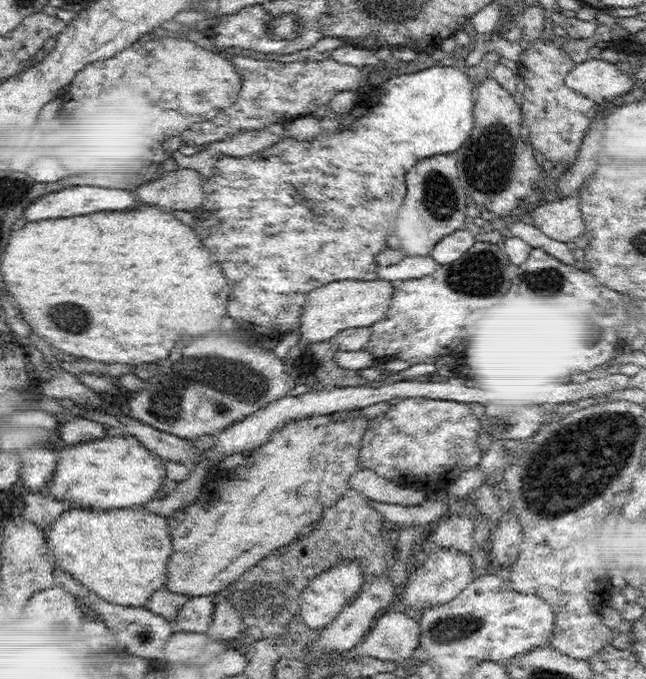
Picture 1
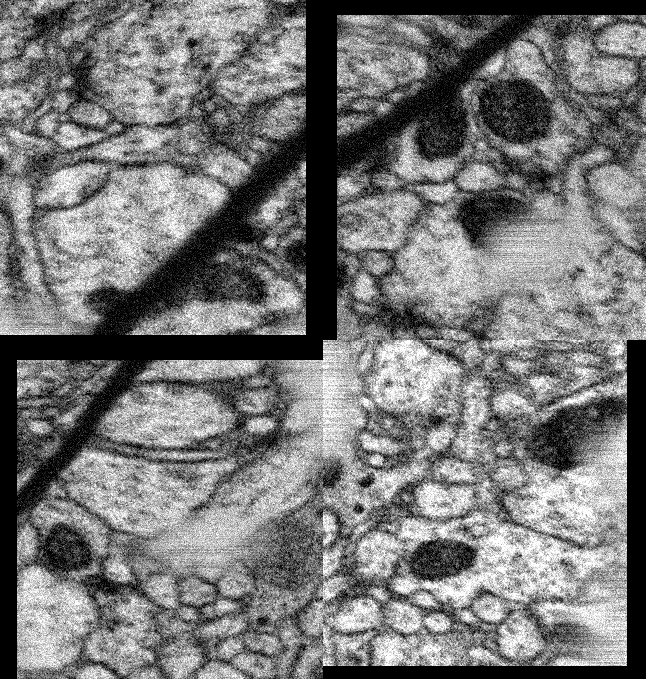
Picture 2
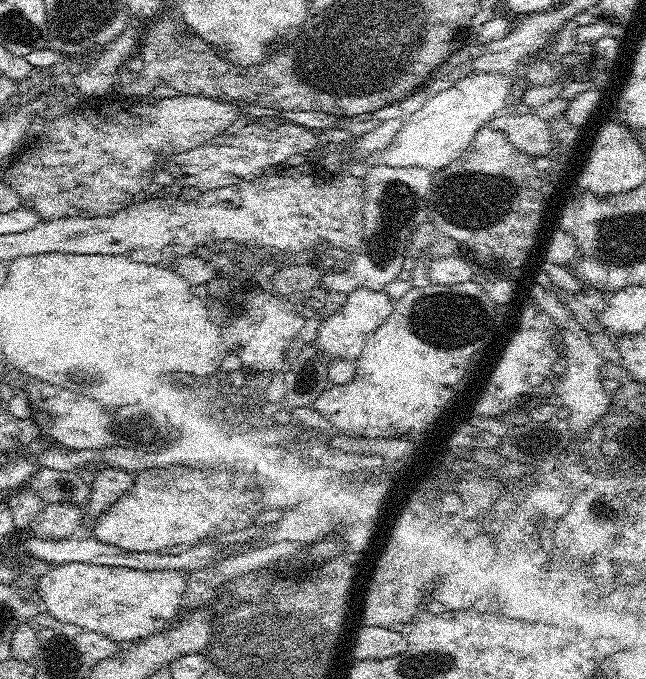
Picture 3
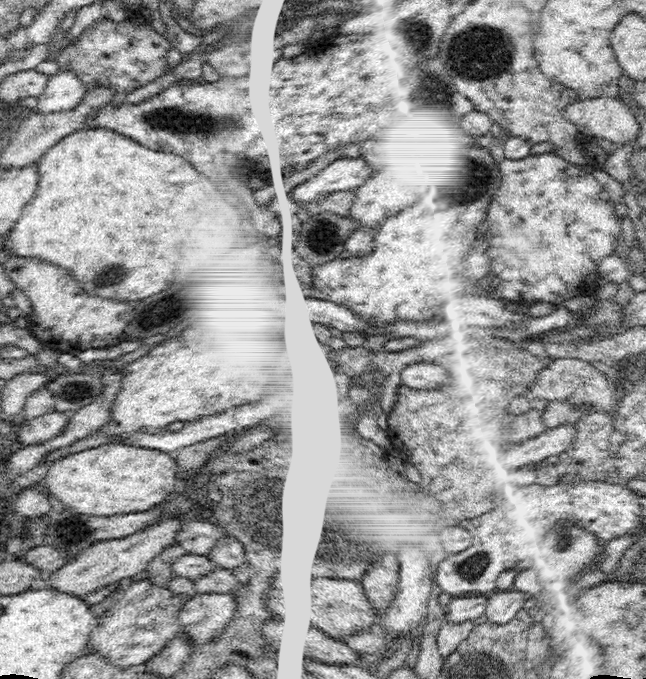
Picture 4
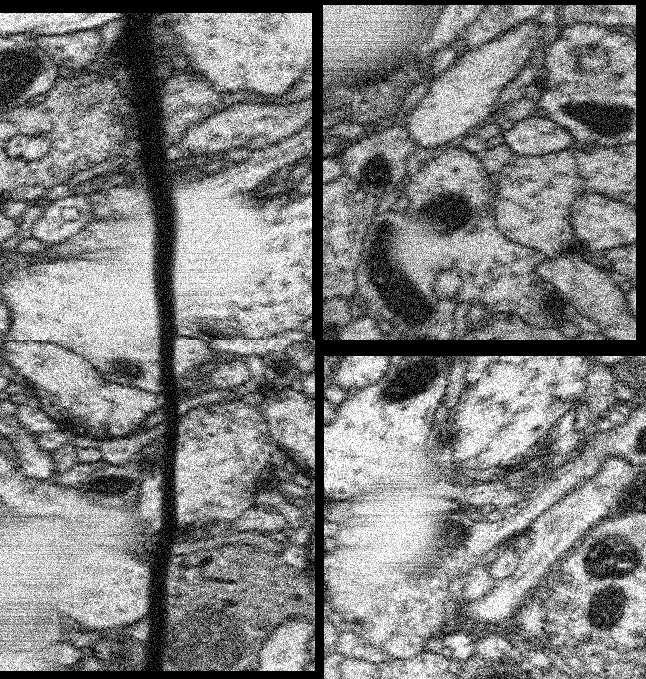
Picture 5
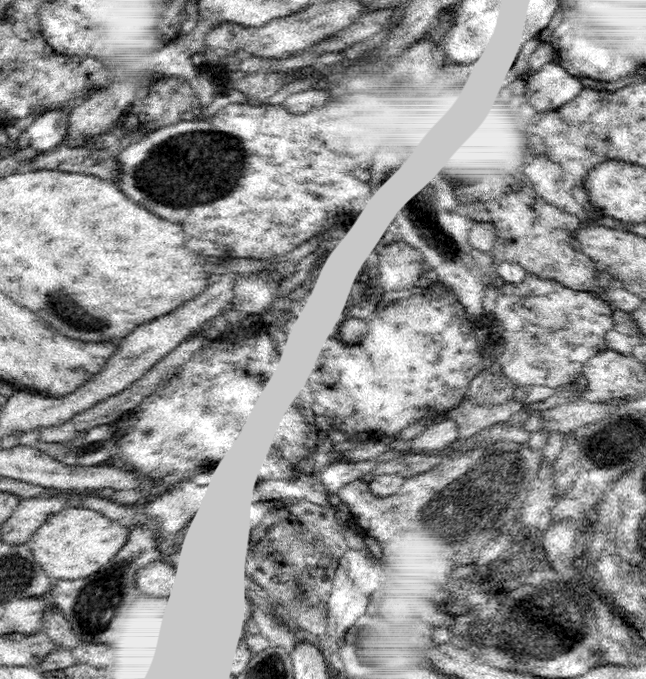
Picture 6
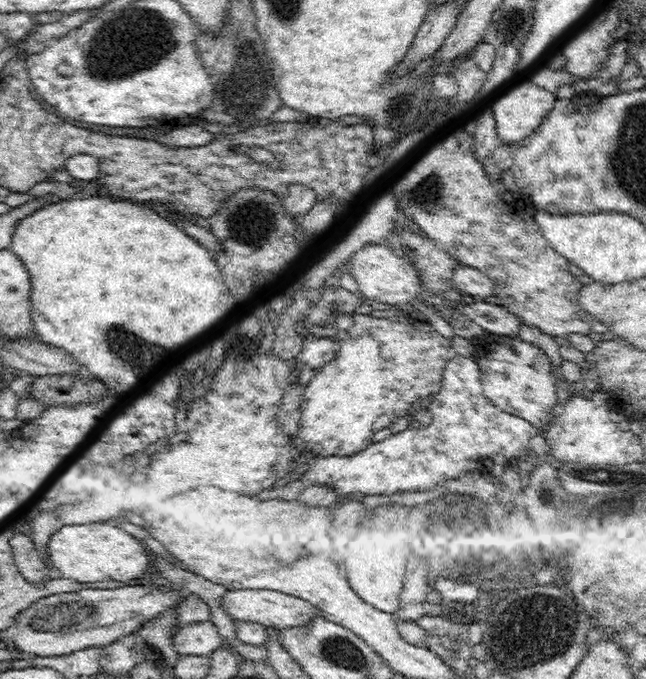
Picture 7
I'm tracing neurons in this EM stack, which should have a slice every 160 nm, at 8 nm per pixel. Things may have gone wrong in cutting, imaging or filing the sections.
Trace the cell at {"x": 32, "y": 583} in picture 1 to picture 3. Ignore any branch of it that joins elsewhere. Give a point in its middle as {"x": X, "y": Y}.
{"x": 5, "y": 607}

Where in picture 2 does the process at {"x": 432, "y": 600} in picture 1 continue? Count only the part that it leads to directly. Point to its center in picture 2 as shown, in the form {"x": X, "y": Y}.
{"x": 433, "y": 500}

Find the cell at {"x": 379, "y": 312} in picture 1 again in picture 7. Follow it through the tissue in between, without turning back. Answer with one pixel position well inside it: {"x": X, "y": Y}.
{"x": 381, "y": 274}

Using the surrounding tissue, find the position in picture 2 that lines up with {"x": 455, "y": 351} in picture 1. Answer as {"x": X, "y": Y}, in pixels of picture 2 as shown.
{"x": 486, "y": 314}

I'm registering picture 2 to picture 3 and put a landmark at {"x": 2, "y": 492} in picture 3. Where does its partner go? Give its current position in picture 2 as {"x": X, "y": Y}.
{"x": 41, "y": 418}

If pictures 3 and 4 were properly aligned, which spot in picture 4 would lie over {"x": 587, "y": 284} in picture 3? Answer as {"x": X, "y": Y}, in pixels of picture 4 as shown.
{"x": 641, "y": 152}

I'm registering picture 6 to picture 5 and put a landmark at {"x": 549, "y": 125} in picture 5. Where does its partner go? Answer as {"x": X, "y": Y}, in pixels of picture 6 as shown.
{"x": 569, "y": 72}

